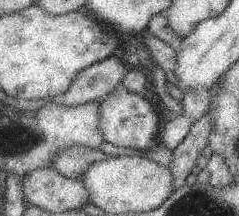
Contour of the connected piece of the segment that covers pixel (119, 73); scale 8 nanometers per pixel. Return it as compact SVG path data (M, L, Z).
M112 54L105 60L83 69L72 82L70 89L54 100L59 104L75 106L98 98L106 98L117 85L122 84L130 69L120 54Z

